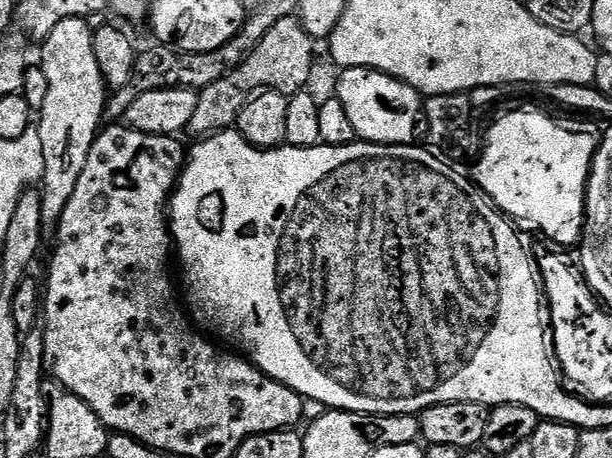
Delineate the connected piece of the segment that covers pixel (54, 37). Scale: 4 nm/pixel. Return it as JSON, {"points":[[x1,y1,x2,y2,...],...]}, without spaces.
{"points":[[85,19,59,21,59,25,55,25,55,29,51,29,49,36,40,44,39,66,47,76,49,98,43,101,43,109,35,119,35,129,43,145,43,173,39,190,43,209,41,233,45,237,56,232,63,209,67,209,67,201,71,201,75,185,79,185,79,176,87,165,91,145,102,130,105,119,107,88,99,61,95,61,94,28,87,24]]}

